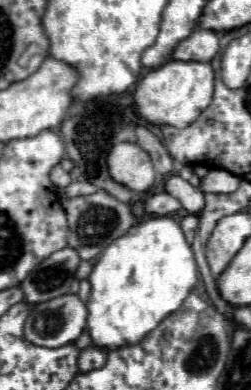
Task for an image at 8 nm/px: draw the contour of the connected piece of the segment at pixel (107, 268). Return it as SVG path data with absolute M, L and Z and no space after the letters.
M149 217L143 223L133 225L123 237L111 241L107 249L101 253L99 261L95 263L89 283L91 295L87 301L89 317L87 317L87 331L97 347L103 349L119 349L123 345L139 343L149 331L153 331L167 315L177 311L185 297L197 283L197 265L191 245L185 239L185 233L177 219L173 217Z

